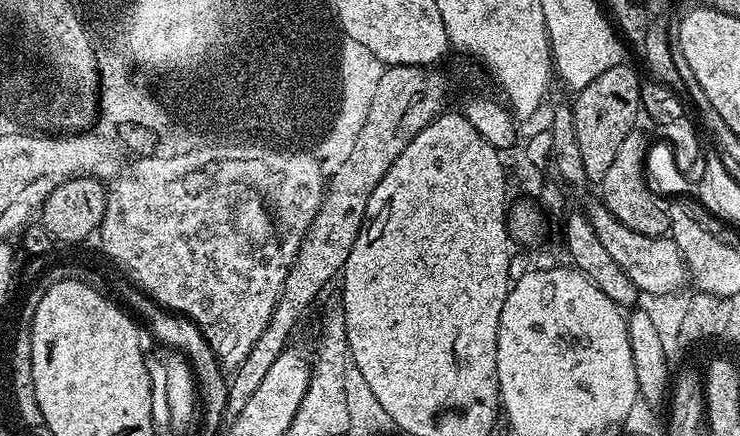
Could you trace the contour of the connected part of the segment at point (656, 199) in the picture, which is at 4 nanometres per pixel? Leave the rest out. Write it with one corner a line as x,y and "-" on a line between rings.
634,130
626,134
622,142
622,147
618,149
618,155
610,165
610,170
606,170
606,178
598,181
598,188
602,195
602,202
630,230
638,230
638,234
647,236
663,236
670,228
670,211
664,205
665,197
656,191
649,183
645,171
645,160
648,157
650,140
640,133
640,130

